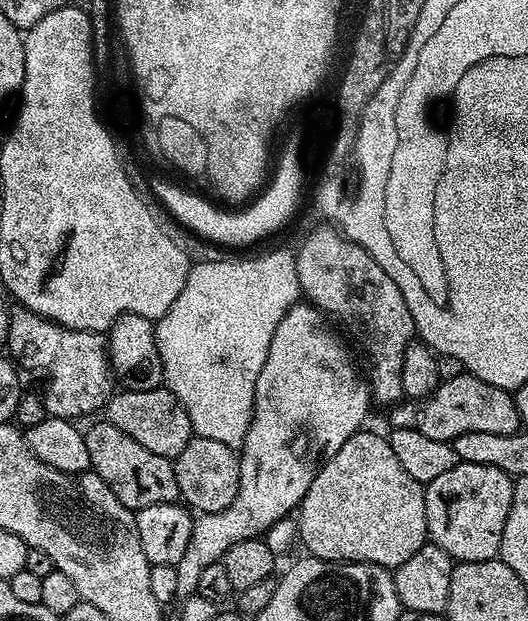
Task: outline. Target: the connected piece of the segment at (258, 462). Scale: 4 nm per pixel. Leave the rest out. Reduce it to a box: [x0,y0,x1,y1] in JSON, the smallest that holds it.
[175,302,372,595]

